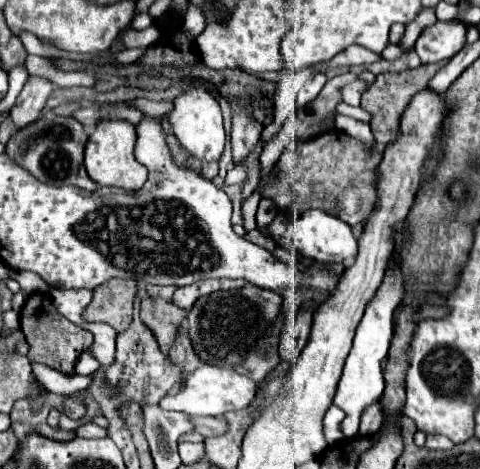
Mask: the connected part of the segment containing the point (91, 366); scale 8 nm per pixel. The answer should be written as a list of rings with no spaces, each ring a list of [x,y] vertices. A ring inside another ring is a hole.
[[[86,350],[86,352],[82,352],[82,356],[80,356],[80,360],[78,360],[78,364],[76,364],[76,372],[78,374],[92,374],[92,372],[96,372],[100,368],[100,362]]]

